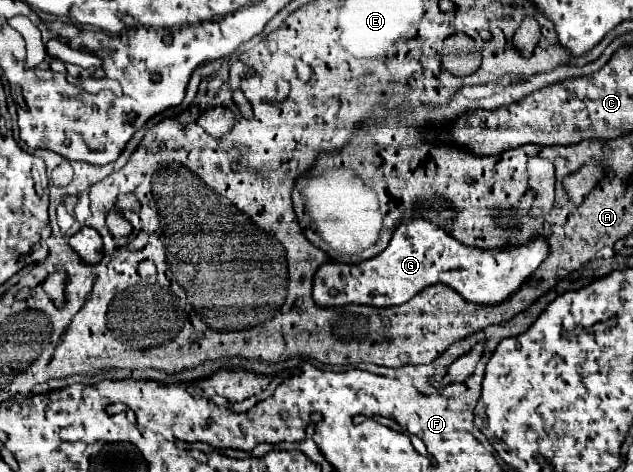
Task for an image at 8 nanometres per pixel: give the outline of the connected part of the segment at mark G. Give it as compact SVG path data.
M414 218L402 222L386 250L372 260L364 260L360 264L324 262L314 274L312 298L318 306L342 306L352 302L386 308L408 302L426 286L446 284L458 290L458 294L468 302L498 304L510 298L546 256L548 242L544 238L534 238L526 246L506 250L478 250L460 244L430 220Z

